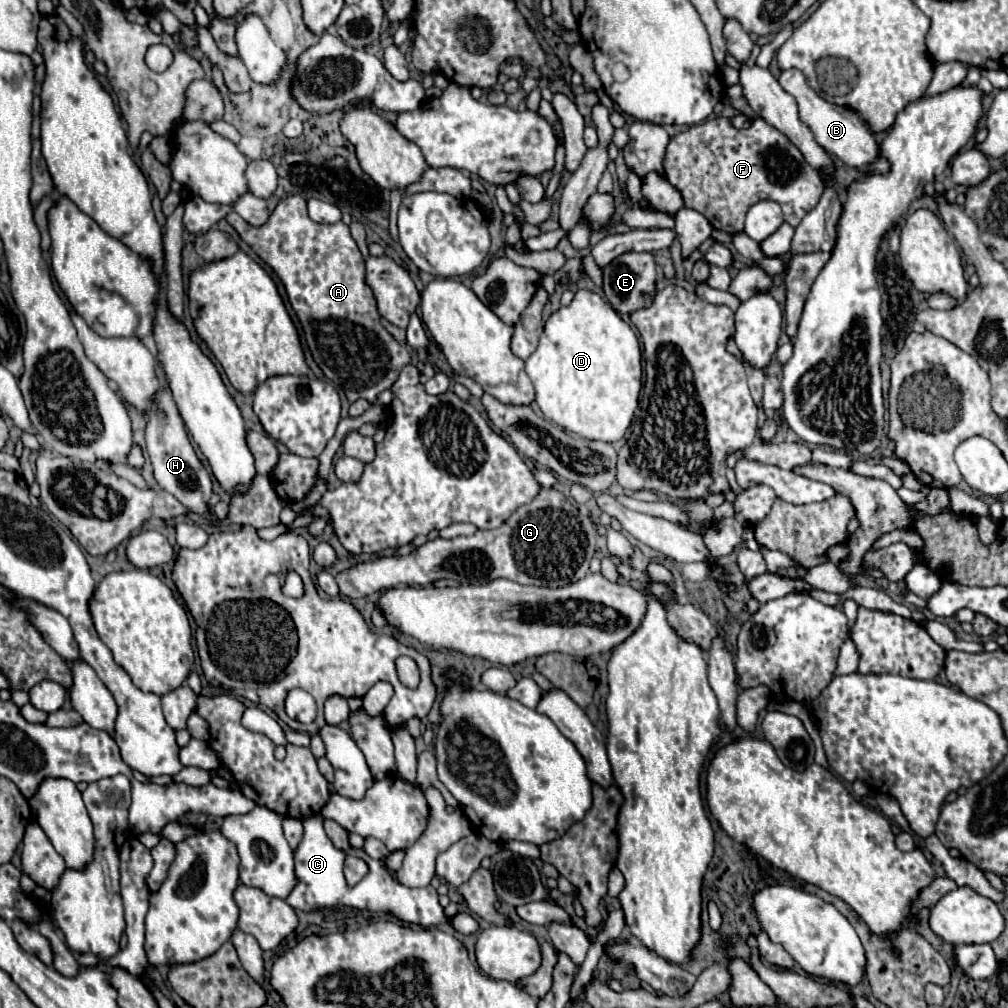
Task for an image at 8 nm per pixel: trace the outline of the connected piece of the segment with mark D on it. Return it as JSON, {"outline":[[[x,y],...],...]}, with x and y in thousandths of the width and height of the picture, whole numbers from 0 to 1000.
{"outline":[[[571,288],[563,304],[556,304],[542,319],[532,349],[522,357],[522,371],[532,385],[532,401],[540,415],[552,419],[563,429],[581,437],[613,438],[633,405],[637,385],[637,351],[629,327],[603,304],[603,300],[585,288]]]}

